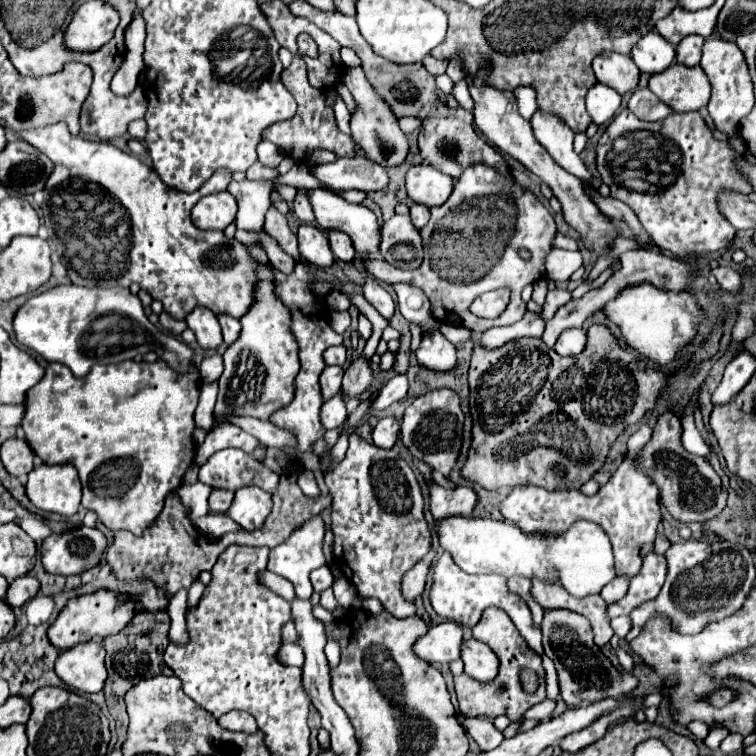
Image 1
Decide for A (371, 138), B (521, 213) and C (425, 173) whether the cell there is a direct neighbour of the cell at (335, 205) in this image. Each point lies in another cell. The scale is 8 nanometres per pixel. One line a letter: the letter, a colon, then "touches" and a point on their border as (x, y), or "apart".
A: apart
B: touches (373, 258)
C: apart

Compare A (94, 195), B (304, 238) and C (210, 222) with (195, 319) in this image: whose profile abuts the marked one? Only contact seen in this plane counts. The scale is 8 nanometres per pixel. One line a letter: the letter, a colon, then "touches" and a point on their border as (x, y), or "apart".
A: touches (205, 307)
B: apart
C: apart

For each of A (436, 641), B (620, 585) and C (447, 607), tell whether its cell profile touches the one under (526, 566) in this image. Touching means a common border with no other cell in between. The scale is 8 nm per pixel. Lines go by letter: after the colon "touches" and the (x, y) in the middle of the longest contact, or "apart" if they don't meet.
A: apart
B: touches (606, 583)
C: touches (467, 572)

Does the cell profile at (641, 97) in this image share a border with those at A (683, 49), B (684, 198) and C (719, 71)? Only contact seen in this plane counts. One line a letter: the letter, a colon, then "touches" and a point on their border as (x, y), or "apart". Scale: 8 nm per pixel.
A: apart
B: touches (644, 119)
C: apart

